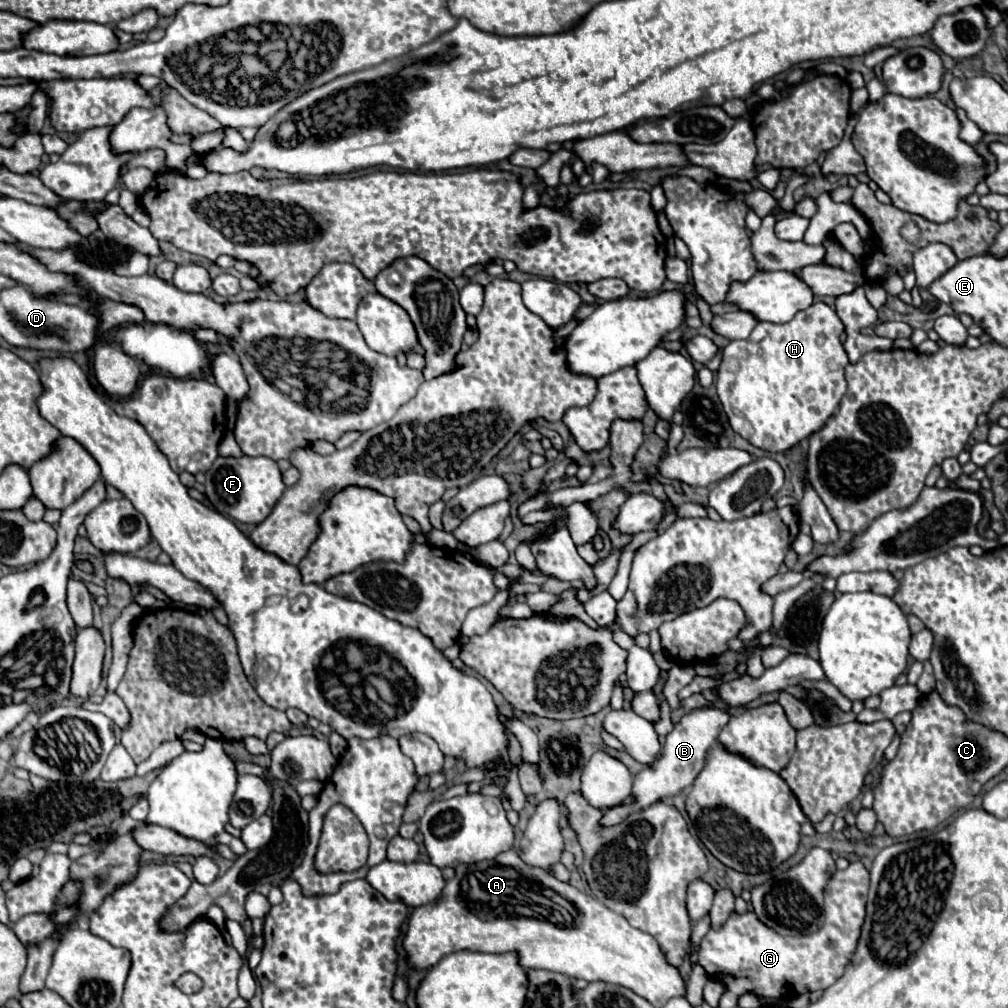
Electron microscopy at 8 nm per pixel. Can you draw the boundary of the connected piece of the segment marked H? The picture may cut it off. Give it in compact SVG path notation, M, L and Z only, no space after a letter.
M814 303L812 307L800 311L790 323L758 323L748 339L730 341L724 347L716 389L732 429L754 447L770 453L788 451L802 439L820 431L820 427L824 427L824 423L834 415L846 391L844 367L848 355L840 341L842 331L844 325L836 311L824 303Z

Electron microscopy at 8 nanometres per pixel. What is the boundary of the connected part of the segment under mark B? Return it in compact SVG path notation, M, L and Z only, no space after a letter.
M706 707L706 709L694 709L688 715L684 715L680 719L680 723L674 725L674 731L670 735L666 735L664 739L664 747L662 747L662 757L660 761L650 769L644 767L640 773L636 773L634 777L634 787L632 787L632 795L636 797L636 803L632 807L614 807L610 809L604 817L602 817L602 825L616 825L620 823L628 813L648 807L660 799L670 799L674 795L678 795L682 789L690 787L696 779L696 775L704 769L706 763L706 755L708 749L714 747L718 733L722 731L722 727L728 723L728 713L718 709L718 707Z

